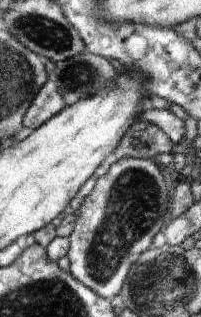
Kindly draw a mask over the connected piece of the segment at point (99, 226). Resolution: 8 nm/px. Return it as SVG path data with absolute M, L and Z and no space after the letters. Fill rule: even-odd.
M125 157L114 162L109 168L108 172L103 176L99 177L99 180L95 183L91 194L82 202L80 206L81 213L75 218L74 227L72 233L68 236L70 240L70 247L66 254L70 260L70 273L78 280L81 284L84 284L89 290L95 292L104 299L111 301L114 296L120 294L122 286L128 277L129 269L133 266L134 262L138 261L138 258L151 246L153 237L159 231L161 232L163 226L170 220L169 218L170 201L167 195L167 187L165 186L165 180L163 174L159 171L159 165L153 161L153 159L138 159Z

